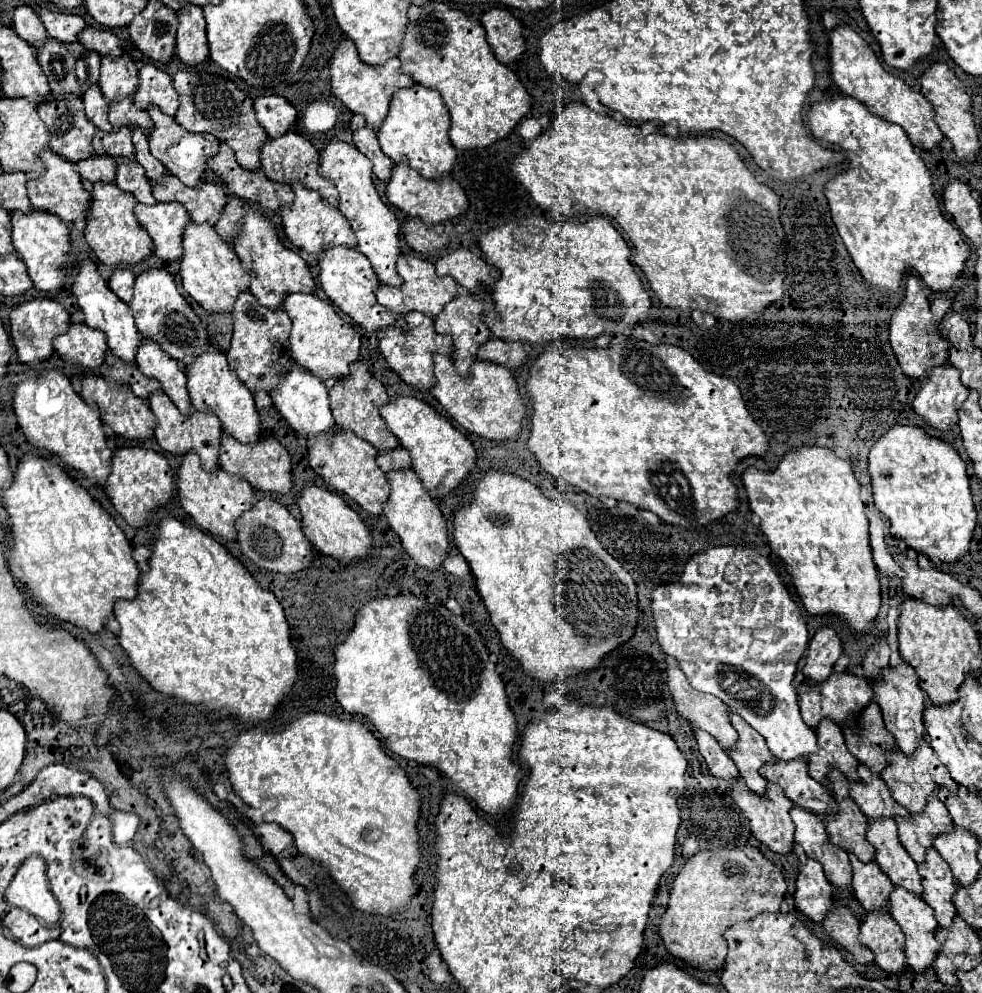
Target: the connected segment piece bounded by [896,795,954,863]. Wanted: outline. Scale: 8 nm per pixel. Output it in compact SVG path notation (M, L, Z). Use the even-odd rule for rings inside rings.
M930 795L924 813L912 815L910 823L906 819L896 819L896 823L898 839L916 863L924 861L924 851L932 847L932 839L936 839L936 835L948 833L954 825L948 809L936 795Z

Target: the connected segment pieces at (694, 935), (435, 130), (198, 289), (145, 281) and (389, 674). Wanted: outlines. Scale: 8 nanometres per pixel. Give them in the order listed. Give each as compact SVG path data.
M754 847L714 849L696 853L674 879L668 909L660 919L658 935L670 955L704 973L724 967L724 931L738 921L760 913L778 913L786 895L782 871Z
M416 83L416 87L402 89L392 97L388 117L382 129L378 131L378 141L382 151L394 163L400 163L406 157L410 167L420 171L424 179L440 181L452 171L456 163L456 149L448 139L448 129L450 129L450 115L442 97L436 95L434 89Z
M188 223L184 233L184 259L180 261L180 277L188 295L208 313L232 311L236 297L242 291L248 291L248 283L252 281L234 249L224 243L216 229L208 223Z
M150 269L136 277L134 285L134 299L130 303L132 315L136 319L138 333L144 339L156 341L162 351L176 359L182 367L190 367L196 355L202 355L210 347L210 337L206 325L194 313L190 303L178 293L172 275L166 269Z
M414 595L368 601L360 609L346 641L336 647L334 675L338 681L336 699L344 713L366 717L392 753L438 769L494 819L502 819L512 811L518 783L524 777L512 753L518 727L496 665L490 661L478 631L466 625L464 617L452 615L444 605L432 605Z

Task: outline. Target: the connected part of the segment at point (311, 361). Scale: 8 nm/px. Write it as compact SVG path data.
M292 293L284 301L284 311L292 319L290 349L296 363L308 369L318 379L336 381L350 375L350 363L360 361L360 337L348 321L344 321L330 303L318 299L316 295Z

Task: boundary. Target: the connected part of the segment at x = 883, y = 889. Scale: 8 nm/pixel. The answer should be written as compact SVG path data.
M854 855L850 857L854 879L852 889L854 897L862 903L866 913L886 911L888 909L888 895L892 893L890 879L880 871L876 863L862 863Z

